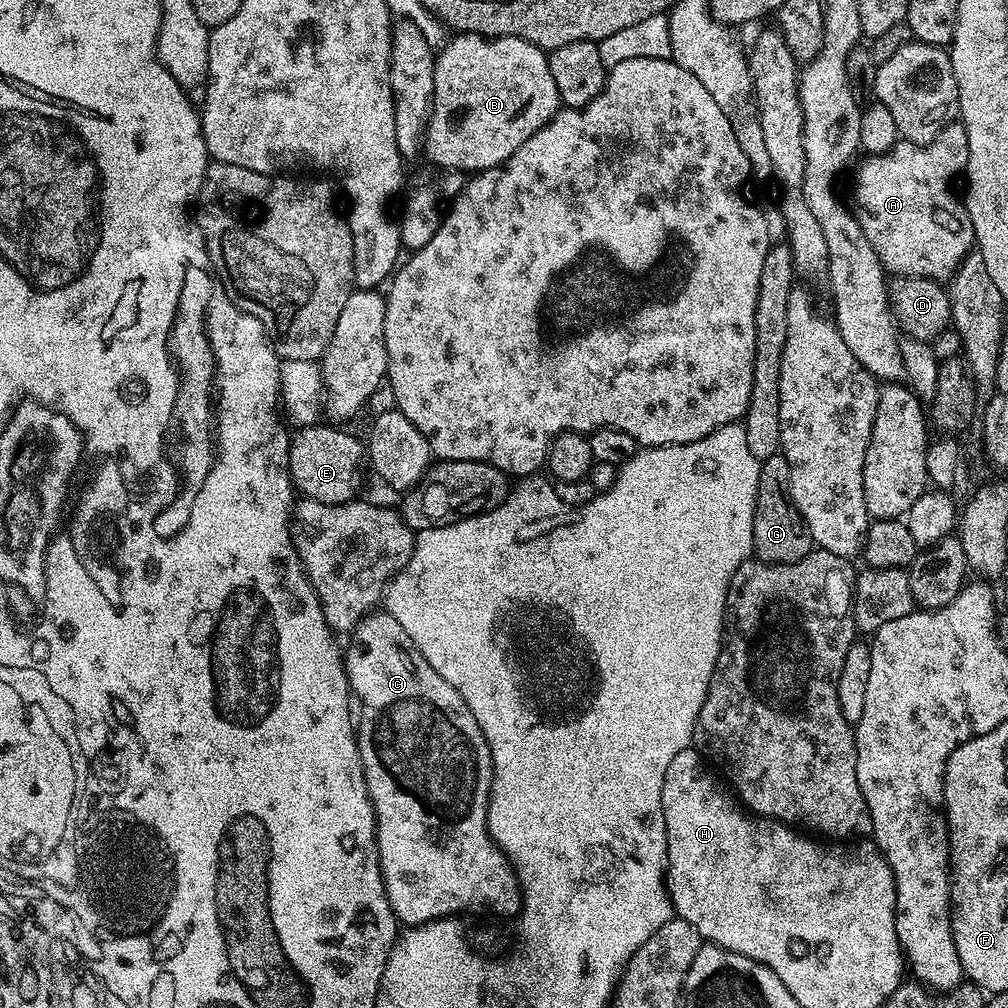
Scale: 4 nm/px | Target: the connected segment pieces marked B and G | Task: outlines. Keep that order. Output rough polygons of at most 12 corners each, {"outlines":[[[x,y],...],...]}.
{"outlines":[[[453,37],[434,56],[429,165],[499,168],[562,105],[545,49]],[[766,458],[758,474],[752,551],[789,564],[814,551],[788,494],[790,466]]]}

